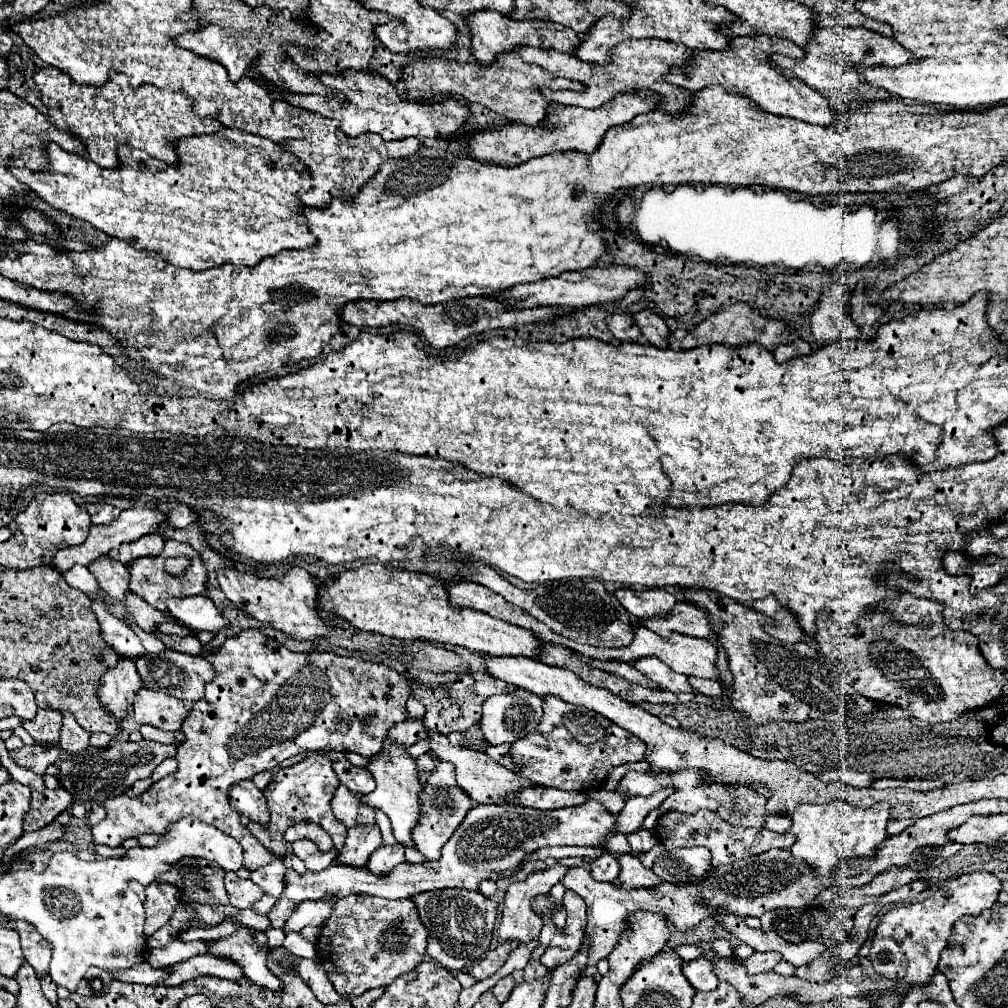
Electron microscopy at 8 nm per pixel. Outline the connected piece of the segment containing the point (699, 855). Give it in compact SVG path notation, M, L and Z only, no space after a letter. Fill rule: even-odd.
M705 847L673 849L673 851L667 851L663 857L659 857L653 871L663 881L699 883L705 877L705 873L713 869L709 859L711 855L709 855L709 849Z

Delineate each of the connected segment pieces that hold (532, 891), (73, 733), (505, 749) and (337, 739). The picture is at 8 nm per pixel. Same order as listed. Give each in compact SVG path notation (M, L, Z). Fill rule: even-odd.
M557 863L553 867L547 867L543 871L537 871L533 875L529 875L529 879L525 881L515 881L509 885L507 895L505 895L505 905L503 905L503 917L501 917L501 925L499 925L499 941L509 941L509 939L517 939L519 943L529 943L531 939L535 939L539 935L539 931L543 929L543 919L539 913L535 913L533 909L533 899L537 895L549 895L551 887L557 885L569 867Z
M63 711L63 729L61 729L61 747L67 753L83 753L89 745L89 731L77 725L75 717L69 711Z
M489 745L489 747L485 749L485 753L487 753L493 761L499 761L499 763L505 765L507 769L511 769L511 767L513 767L513 759L509 757L509 749L511 749L509 745L497 745L497 747L491 747L491 745Z
M247 629L237 637L227 639L221 649L211 651L205 659L217 669L217 677L205 685L205 697L191 705L189 717L183 721L181 731L187 739L177 747L177 771L153 783L141 797L123 793L105 801L107 817L95 825L91 833L97 845L119 847L123 839L139 837L143 833L165 835L173 821L191 815L235 837L243 845L243 867L255 871L271 863L275 855L271 855L255 837L249 835L247 827L239 823L239 815L229 807L231 785L243 779L253 779L253 775L259 771L275 769L285 759L301 751L339 751L373 757L383 747L387 731L397 721L405 721L405 701L411 693L409 679L407 675L389 671L385 665L365 663L355 657L339 657L335 653L315 651L293 653L257 629Z

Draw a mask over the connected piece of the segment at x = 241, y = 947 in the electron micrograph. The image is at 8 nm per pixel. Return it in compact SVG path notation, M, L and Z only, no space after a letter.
M239 929L225 939L213 941L209 951L221 957L229 957L235 963L239 963L247 979L251 979L253 983L273 989L273 991L281 991L279 977L269 973L269 967L265 965L269 947L267 947L267 937L263 931Z

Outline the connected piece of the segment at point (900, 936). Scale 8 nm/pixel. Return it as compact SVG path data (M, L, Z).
M975 871L969 875L961 875L947 885L939 887L933 897L927 897L911 907L899 907L887 911L881 917L879 927L875 929L873 945L869 961L873 969L895 983L907 983L909 987L925 987L933 975L937 973L939 953L945 949L947 939L951 935L951 927L963 915L979 915L981 911L993 907L997 903L997 893L1001 891L1001 883L995 875L987 871Z

